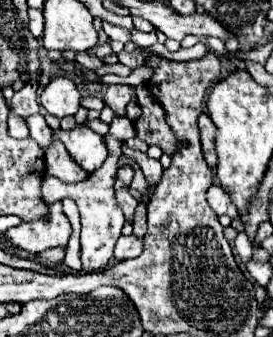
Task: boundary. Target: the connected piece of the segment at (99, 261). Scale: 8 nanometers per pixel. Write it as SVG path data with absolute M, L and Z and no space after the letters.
M108 134L104 140L106 140L109 151L106 162L104 162L102 168L92 172L86 180L76 182L76 184L66 184L66 182L60 182L54 176L46 174L42 178L42 184L40 184L40 194L42 194L44 204L52 204L52 202L58 202L58 200L64 200L64 198L72 198L78 204L80 220L82 220L82 232L80 232L82 268L86 272L100 270L108 264L108 260L112 258L114 244L116 244L116 240L120 236L120 230L124 226L124 214L114 200L114 176L116 176L116 170L118 170L118 160L122 156L122 142L118 138L114 138L112 134Z

